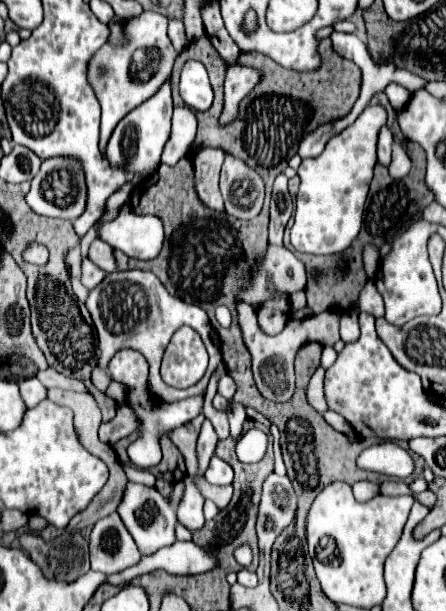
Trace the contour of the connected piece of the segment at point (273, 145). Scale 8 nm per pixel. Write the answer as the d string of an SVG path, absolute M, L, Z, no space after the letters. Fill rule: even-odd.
M206 36L194 40L186 48L186 56L200 60L206 66L214 88L214 104L208 112L196 114L198 134L192 144L192 154L196 154L200 148L220 148L224 152L232 152L232 156L244 160L250 168L258 168L258 164L262 164L262 158L292 158L298 150L298 144L310 130L348 114L360 94L362 74L356 68L356 64L338 56L328 38L320 42L320 54L322 66L316 72L292 72L282 68L268 56L258 54L258 68L264 72L264 78L252 90L252 94L244 98L244 102L240 104L240 118L234 120L230 126L222 128L218 124L218 119L224 106L223 85L226 64L216 54Z

